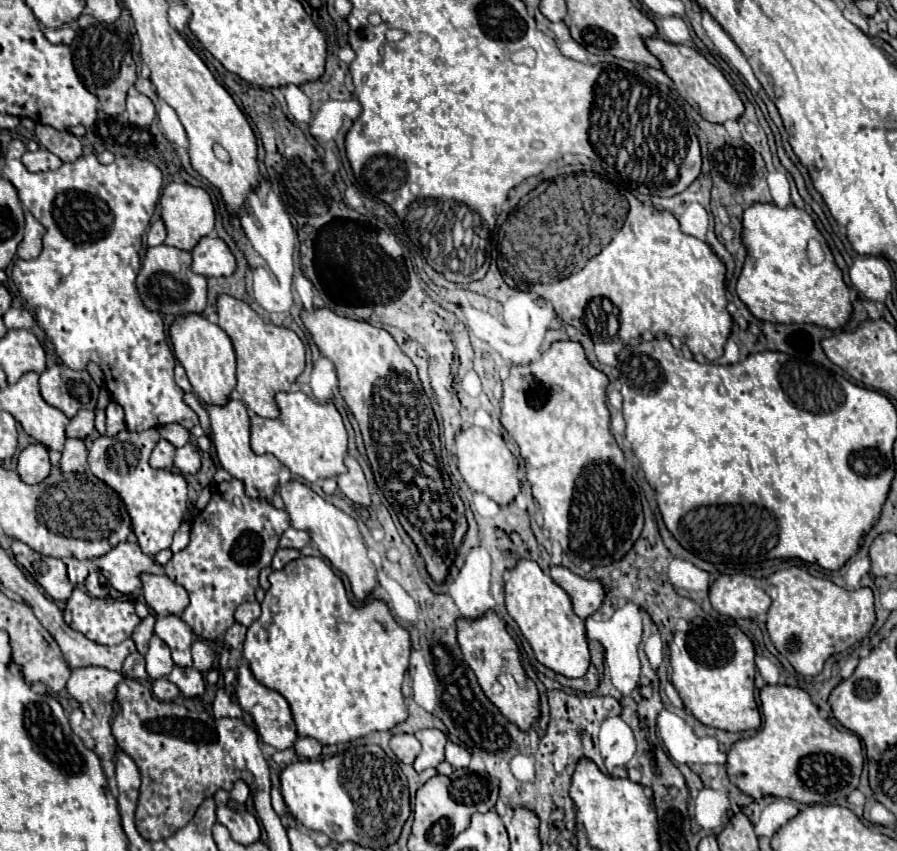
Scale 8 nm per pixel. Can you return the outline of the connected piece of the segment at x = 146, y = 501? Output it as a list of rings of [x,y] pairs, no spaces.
[[[146,429],[140,433],[122,431],[116,437],[98,437],[88,451],[90,471],[100,477],[108,487],[120,493],[128,515],[132,517],[132,533],[140,549],[154,557],[158,551],[168,549],[172,543],[172,535],[182,523],[182,515],[186,511],[186,481],[178,473],[152,469],[148,465],[148,457],[152,447],[160,441],[158,429]]]

